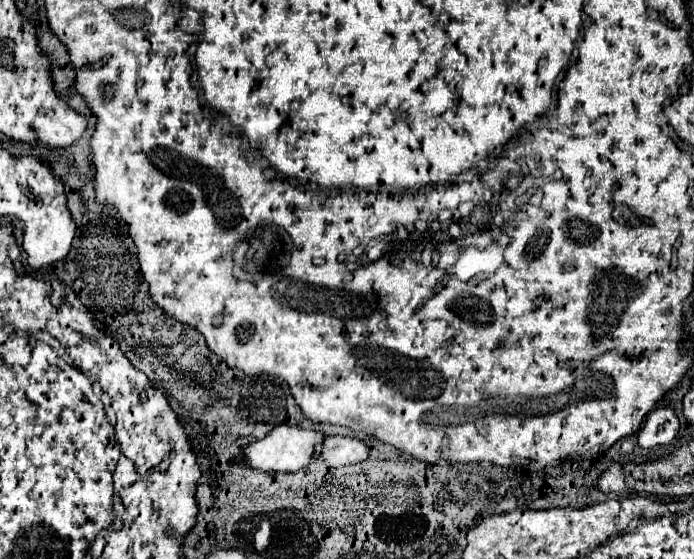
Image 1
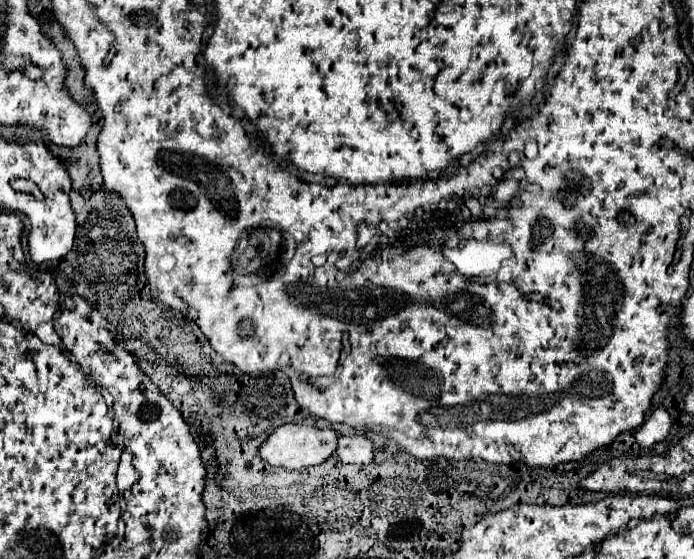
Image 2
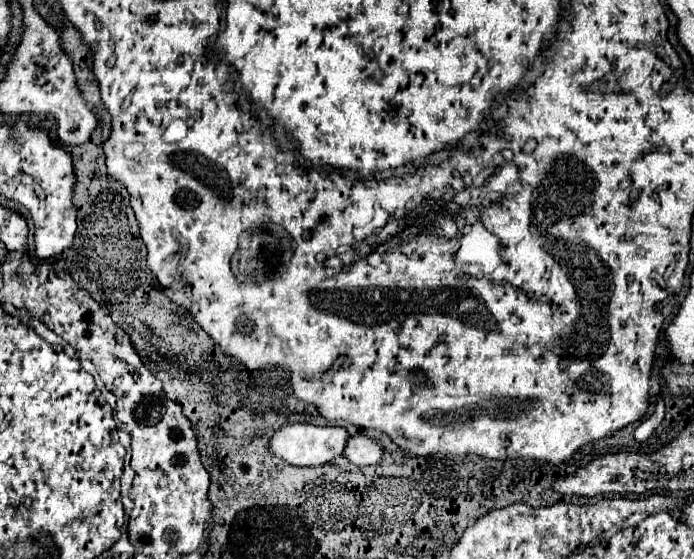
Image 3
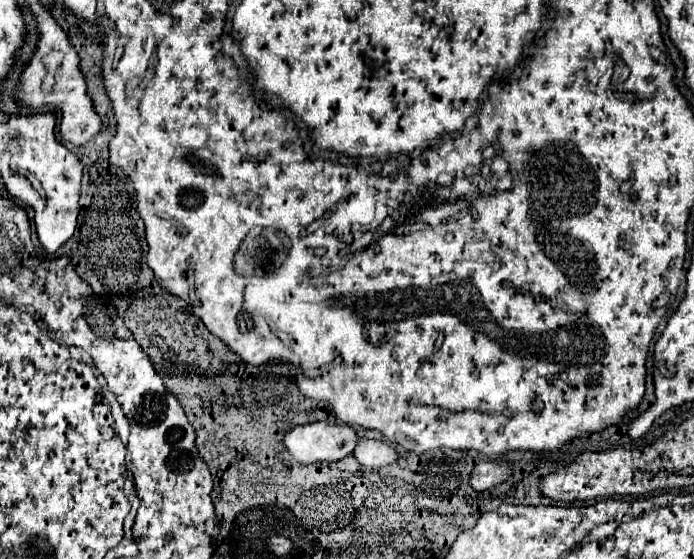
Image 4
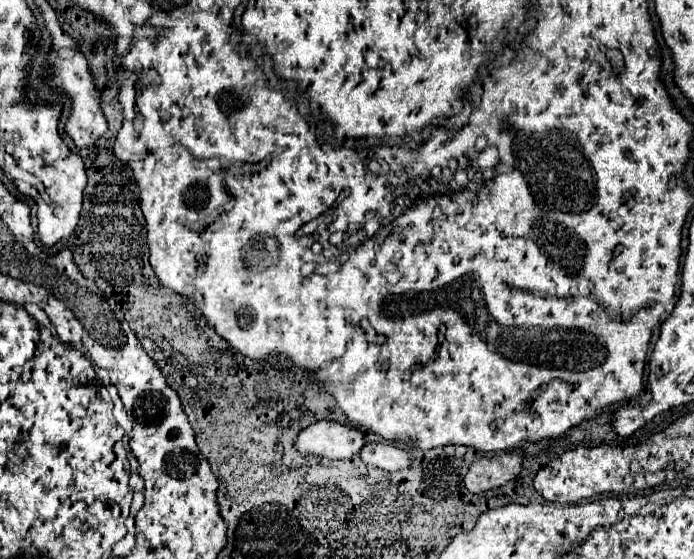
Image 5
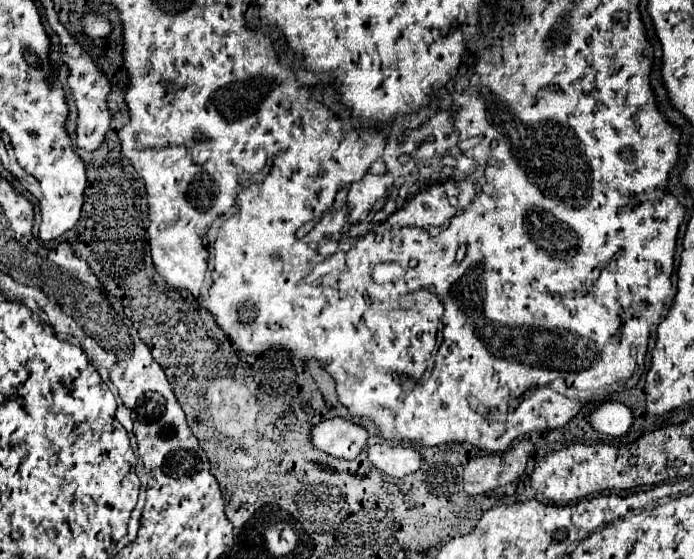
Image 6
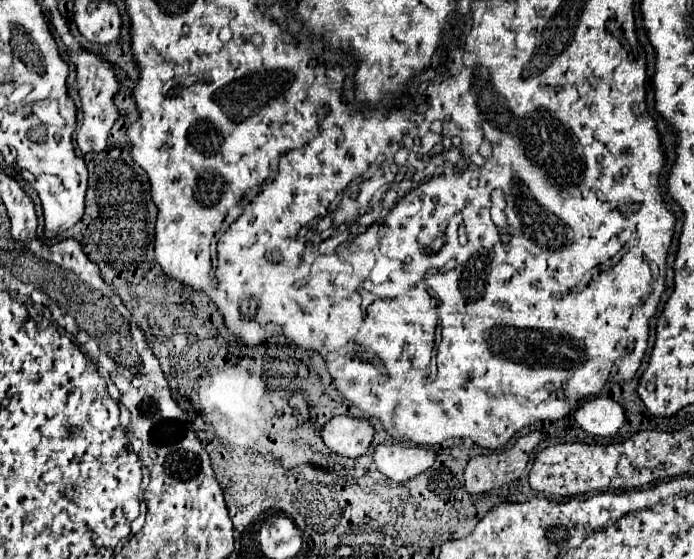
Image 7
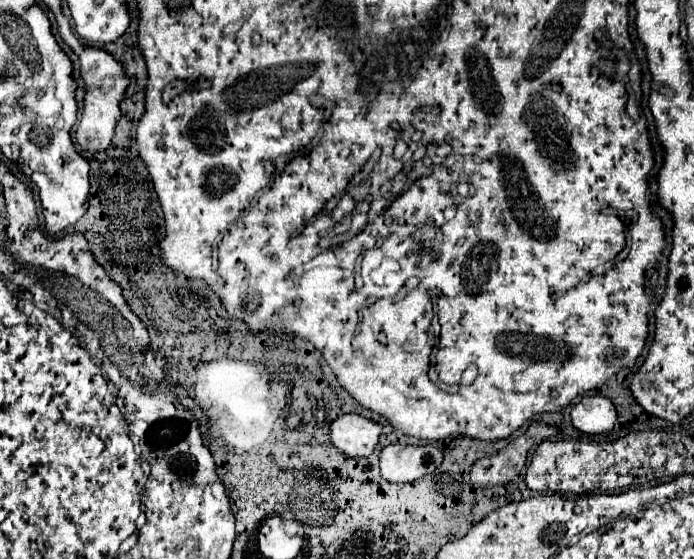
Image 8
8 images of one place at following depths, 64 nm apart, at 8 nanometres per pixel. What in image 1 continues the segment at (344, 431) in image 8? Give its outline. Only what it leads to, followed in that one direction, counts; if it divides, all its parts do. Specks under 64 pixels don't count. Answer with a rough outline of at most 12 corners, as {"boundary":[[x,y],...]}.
{"boundary":[[276,426],[246,448],[246,464],[298,472],[320,456],[324,434]]}

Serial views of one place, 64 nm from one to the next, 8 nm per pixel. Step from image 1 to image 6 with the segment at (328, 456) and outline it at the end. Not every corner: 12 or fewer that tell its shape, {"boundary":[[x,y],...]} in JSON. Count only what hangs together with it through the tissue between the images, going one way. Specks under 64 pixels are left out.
{"boundary":[[388,442],[370,446],[368,458],[394,478],[416,472],[422,456]]}

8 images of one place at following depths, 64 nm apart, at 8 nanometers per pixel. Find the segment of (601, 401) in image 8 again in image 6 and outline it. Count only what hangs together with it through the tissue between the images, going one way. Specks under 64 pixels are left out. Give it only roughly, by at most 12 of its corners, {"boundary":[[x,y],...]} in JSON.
{"boundary":[[608,400],[586,416],[600,434],[622,436],[632,424],[626,406]]}

